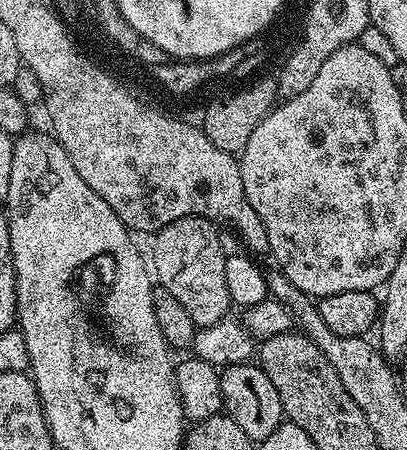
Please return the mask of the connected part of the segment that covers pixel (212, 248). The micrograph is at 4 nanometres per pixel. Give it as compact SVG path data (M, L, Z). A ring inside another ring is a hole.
M203 216L179 218L156 233L153 260L151 256L151 268L160 287L166 288L175 298L179 298L179 302L183 302L183 310L191 314L198 329L219 322L231 312L227 282L223 278L227 252L221 249L221 240L213 228L216 228L214 221Z

